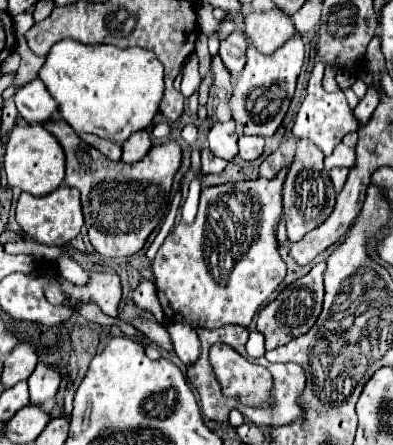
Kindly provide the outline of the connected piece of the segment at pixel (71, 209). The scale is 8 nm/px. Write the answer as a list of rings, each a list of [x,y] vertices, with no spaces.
[[[60,186],[58,190],[50,192],[48,196],[30,196],[28,192],[22,192],[16,206],[16,220],[24,234],[28,234],[32,240],[46,244],[46,246],[64,246],[72,238],[76,238],[84,226],[82,206],[80,206],[80,192],[70,186]]]

